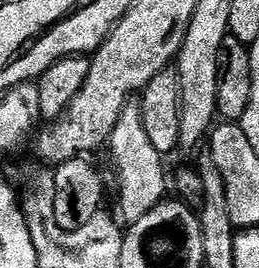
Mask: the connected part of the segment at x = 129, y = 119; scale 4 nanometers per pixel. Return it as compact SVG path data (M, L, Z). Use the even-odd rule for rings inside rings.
M131 102L124 106L116 126L108 141L110 156L114 159L114 172L118 175L118 208L122 211L121 219L127 225L140 222L148 210L157 206L168 192L168 172L164 158L152 146L148 139L148 130L144 130L141 103ZM167 188L167 192L166 192Z

